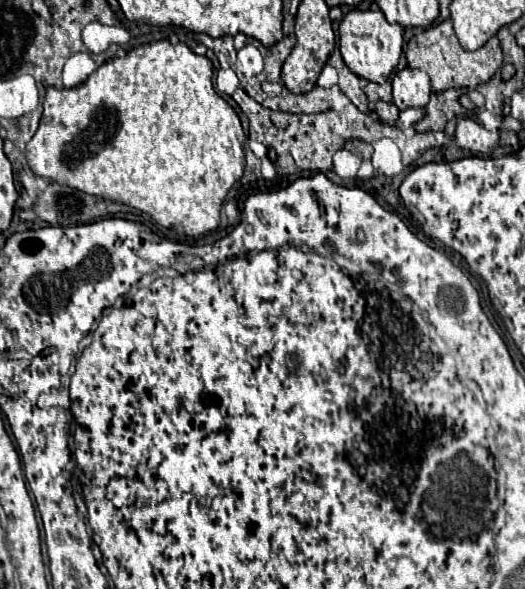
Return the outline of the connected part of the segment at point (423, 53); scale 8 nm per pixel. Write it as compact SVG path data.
M446 19L414 35L406 45L406 59L408 59L408 67L420 69L430 77L434 93L442 93L448 89L462 89L462 87L476 89L478 85L488 83L494 77L496 69L502 65L502 49L496 37L488 39L488 43L476 51L462 49L462 45L454 35L452 21Z

